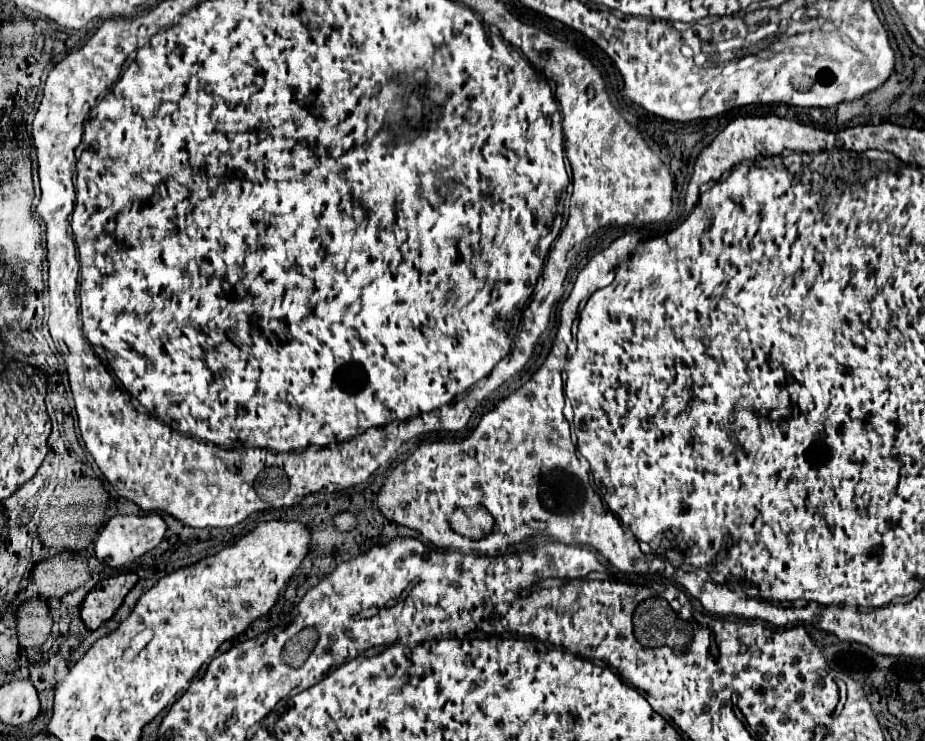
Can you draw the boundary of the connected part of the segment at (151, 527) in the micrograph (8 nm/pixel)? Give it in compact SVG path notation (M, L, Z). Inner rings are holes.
M150 513L150 515L128 515L128 517L116 515L116 517L112 517L104 525L104 529L102 529L102 533L100 533L98 541L96 541L96 547L94 547L96 557L102 563L110 565L110 567L120 567L120 565L132 563L134 559L142 557L150 549L158 547L160 541L164 539L164 535L166 535L166 529L168 527L166 527L164 519L158 513Z

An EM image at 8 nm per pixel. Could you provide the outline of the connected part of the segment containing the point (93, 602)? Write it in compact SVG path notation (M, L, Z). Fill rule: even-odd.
M122 573L110 579L102 579L84 599L82 603L82 621L84 625L94 631L104 621L108 621L116 609L122 605L128 591L138 583L136 573Z

